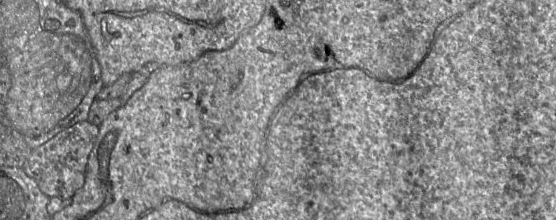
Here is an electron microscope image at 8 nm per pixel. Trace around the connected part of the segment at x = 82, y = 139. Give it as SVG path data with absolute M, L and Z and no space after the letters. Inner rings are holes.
M88 120L68 127L46 143L32 150L22 167L33 178L41 191L47 196L73 197L85 181L89 155L99 132L99 126Z

